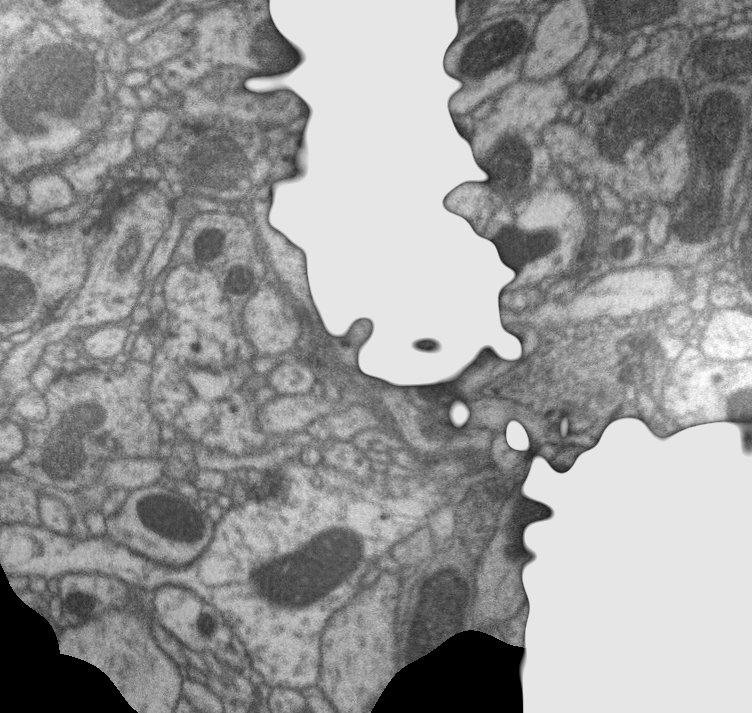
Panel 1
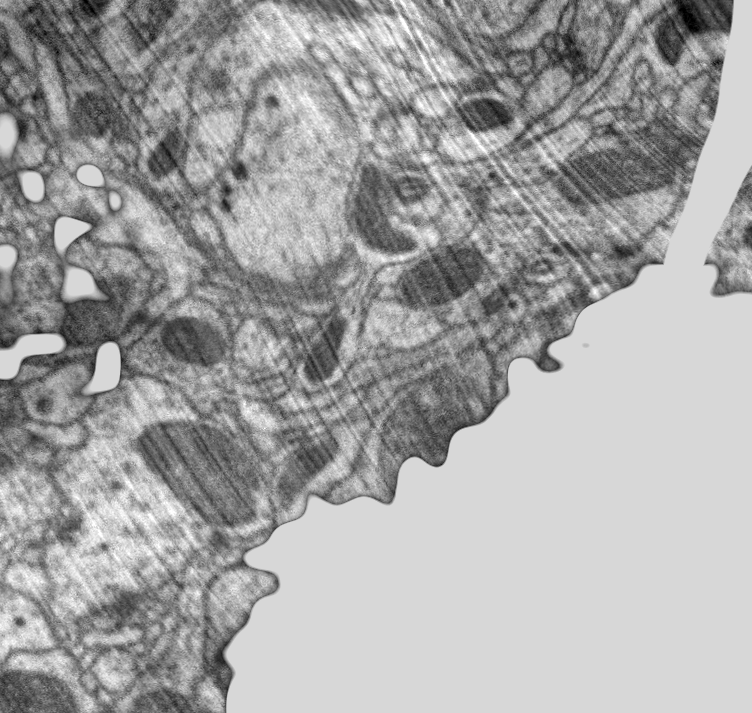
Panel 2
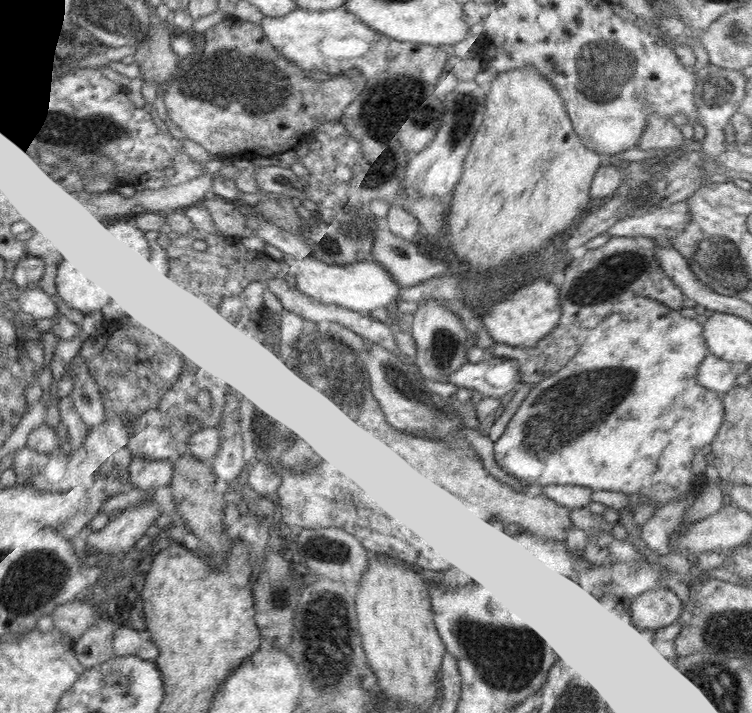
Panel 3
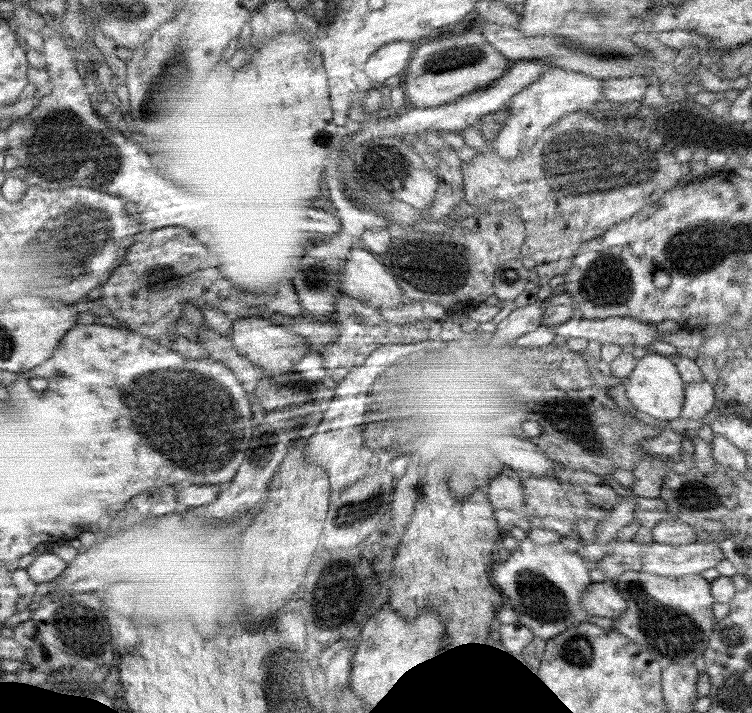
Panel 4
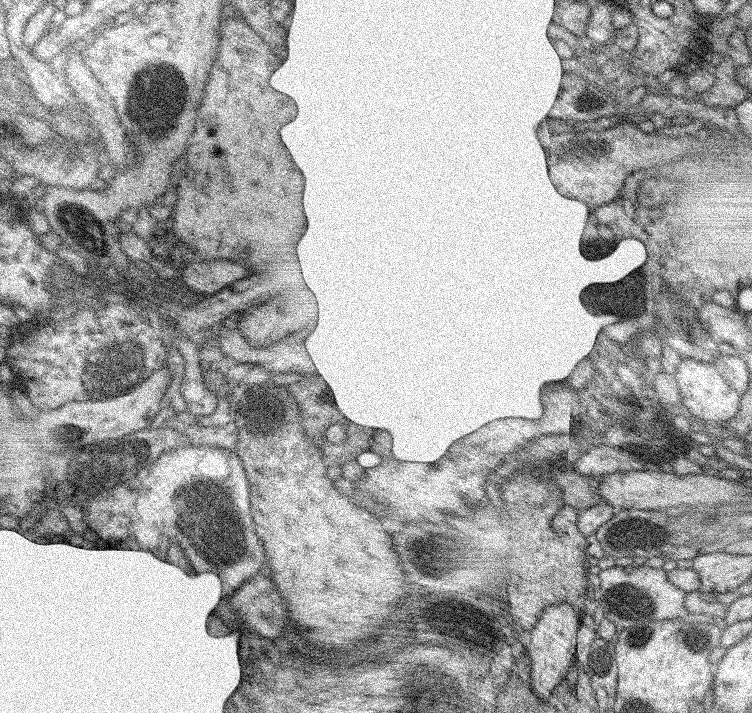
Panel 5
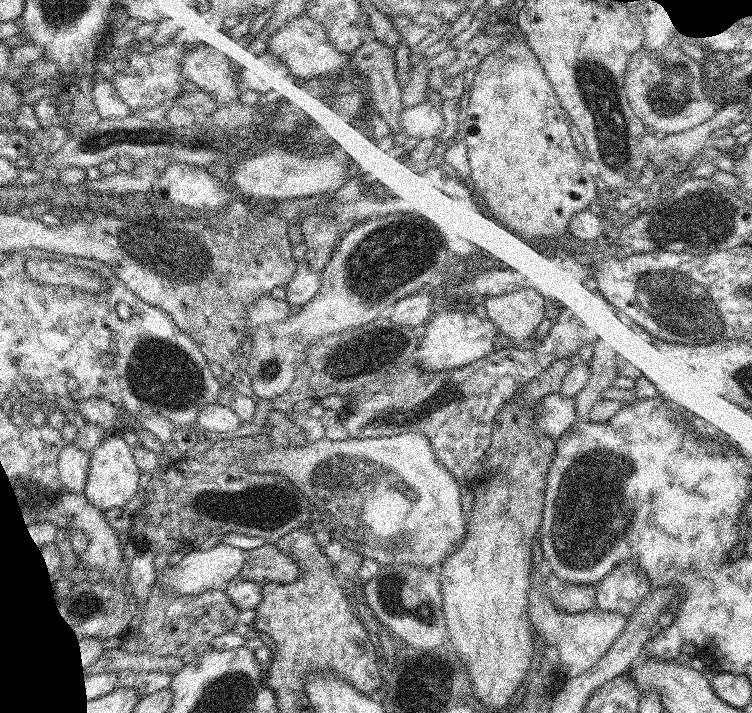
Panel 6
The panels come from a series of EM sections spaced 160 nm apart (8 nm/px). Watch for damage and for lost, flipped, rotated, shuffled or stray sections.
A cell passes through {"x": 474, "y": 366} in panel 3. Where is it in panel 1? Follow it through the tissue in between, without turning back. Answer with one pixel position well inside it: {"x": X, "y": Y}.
{"x": 295, "y": 378}

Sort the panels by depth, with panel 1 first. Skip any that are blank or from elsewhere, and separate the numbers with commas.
1, 3, 2, 4, 6, 5

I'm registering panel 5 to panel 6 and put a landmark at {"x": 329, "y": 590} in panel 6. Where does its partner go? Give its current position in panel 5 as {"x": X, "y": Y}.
{"x": 528, "y": 556}

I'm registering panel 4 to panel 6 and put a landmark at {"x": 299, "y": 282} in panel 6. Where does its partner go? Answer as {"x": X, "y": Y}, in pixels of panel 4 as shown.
{"x": 466, "y": 184}

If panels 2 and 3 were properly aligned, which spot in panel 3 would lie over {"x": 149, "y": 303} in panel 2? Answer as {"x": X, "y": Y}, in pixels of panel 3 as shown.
{"x": 651, "y": 242}

